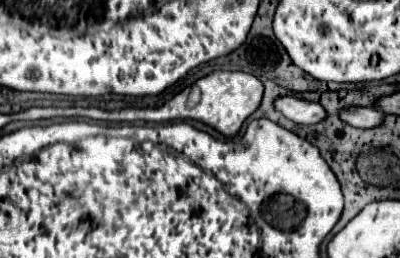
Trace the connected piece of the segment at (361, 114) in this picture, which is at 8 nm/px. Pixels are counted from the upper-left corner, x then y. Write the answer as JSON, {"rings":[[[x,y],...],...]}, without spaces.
{"rings":[[[351,106],[351,108],[343,108],[339,112],[339,118],[353,128],[373,128],[373,126],[377,126],[377,122],[383,120],[383,114],[377,114],[375,108]]]}

